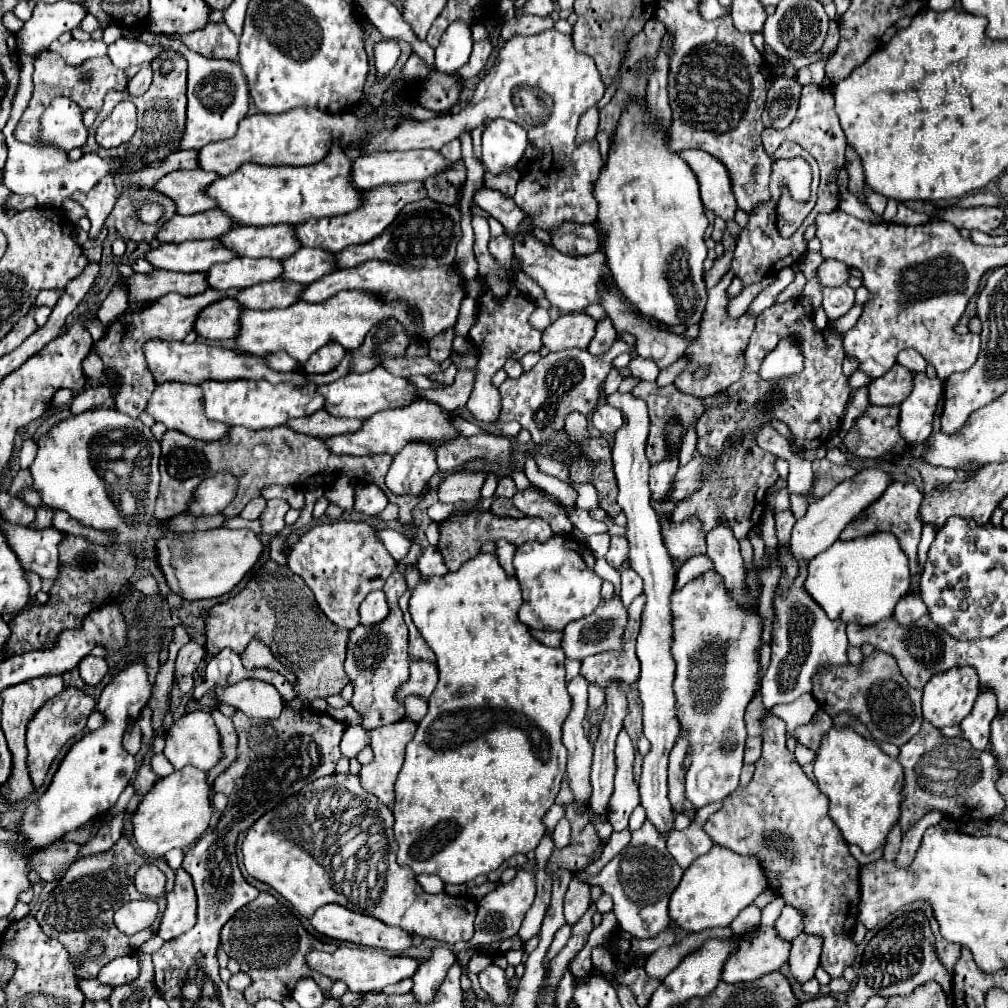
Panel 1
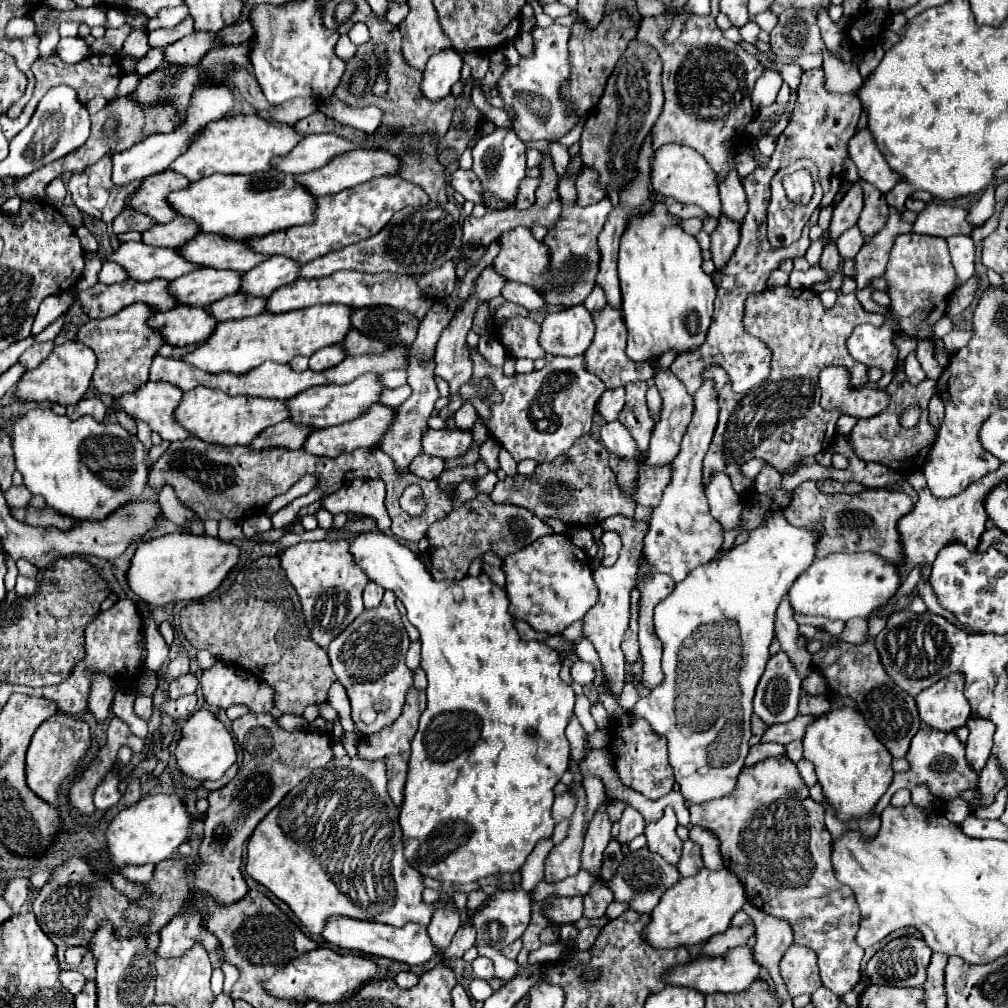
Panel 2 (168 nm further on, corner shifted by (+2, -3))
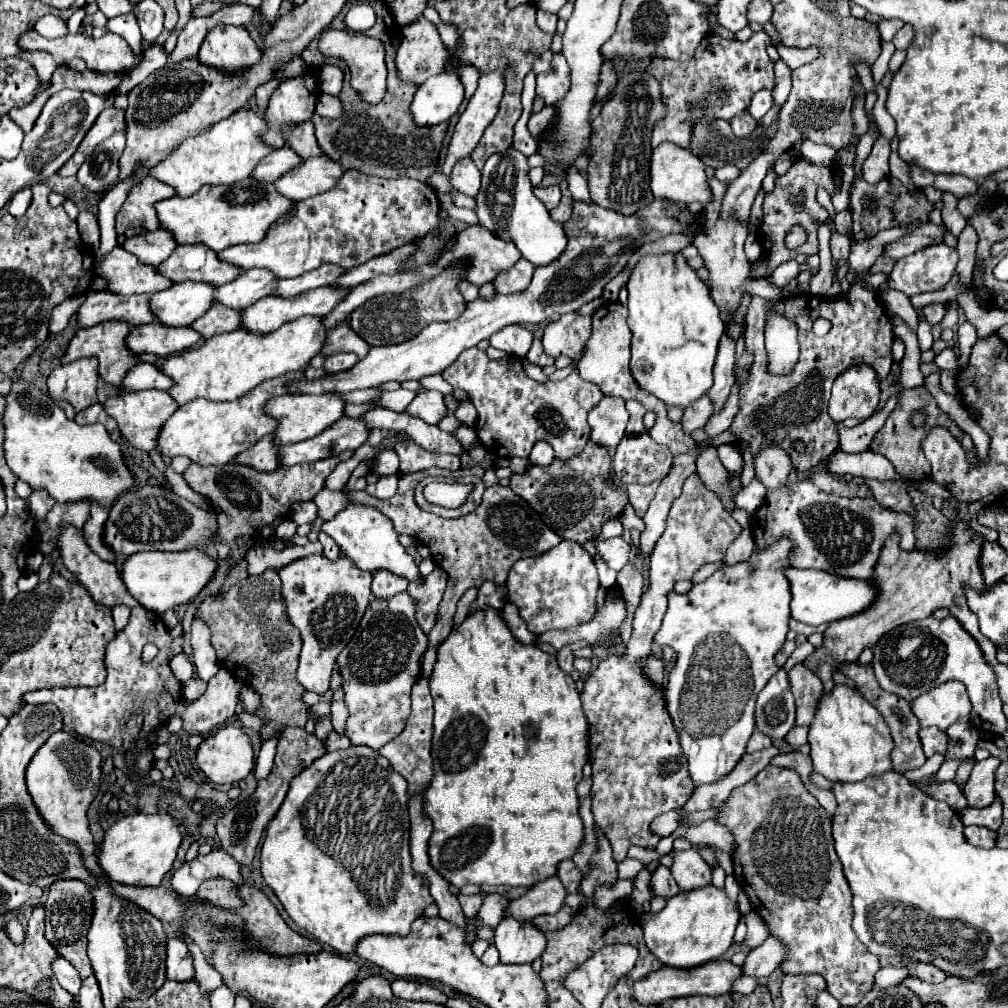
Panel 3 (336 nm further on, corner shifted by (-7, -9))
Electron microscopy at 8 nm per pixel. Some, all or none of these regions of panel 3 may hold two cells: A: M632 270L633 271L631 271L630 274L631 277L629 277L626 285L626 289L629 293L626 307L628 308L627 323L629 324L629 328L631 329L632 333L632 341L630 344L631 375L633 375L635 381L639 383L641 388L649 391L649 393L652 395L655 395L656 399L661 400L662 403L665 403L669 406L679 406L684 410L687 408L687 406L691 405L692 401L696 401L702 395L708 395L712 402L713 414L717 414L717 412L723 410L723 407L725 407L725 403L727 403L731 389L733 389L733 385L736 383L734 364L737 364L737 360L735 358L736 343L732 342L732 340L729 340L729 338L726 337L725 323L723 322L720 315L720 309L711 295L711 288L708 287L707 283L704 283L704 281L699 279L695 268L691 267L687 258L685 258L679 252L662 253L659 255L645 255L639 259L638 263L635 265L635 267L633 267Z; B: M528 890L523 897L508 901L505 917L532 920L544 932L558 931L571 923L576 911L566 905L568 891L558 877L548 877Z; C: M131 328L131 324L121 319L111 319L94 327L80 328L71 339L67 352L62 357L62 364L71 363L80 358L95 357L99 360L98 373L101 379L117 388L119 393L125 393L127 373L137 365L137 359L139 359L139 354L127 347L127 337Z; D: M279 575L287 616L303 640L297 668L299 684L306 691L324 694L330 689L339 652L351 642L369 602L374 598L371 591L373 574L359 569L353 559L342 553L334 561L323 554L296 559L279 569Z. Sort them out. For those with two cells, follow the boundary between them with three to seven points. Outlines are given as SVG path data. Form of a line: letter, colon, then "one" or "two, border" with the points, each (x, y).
A: two, border (725, 333), (719, 338), (716, 357), (711, 370), (713, 380), (706, 394)
B: two, border (565, 905), (553, 913), (538, 914), (531, 919)
C: one
D: one

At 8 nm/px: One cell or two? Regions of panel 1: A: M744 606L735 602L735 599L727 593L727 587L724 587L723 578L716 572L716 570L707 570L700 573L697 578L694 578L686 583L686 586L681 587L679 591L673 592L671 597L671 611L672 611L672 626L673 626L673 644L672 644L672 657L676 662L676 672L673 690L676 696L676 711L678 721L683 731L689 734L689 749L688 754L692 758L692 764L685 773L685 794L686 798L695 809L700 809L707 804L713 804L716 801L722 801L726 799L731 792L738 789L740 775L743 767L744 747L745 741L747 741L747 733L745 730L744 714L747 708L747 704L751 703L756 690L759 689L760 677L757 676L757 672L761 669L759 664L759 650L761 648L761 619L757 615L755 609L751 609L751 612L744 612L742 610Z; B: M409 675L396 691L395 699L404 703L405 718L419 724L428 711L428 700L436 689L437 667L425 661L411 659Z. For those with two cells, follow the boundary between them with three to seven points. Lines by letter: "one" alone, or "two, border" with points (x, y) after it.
A: one
B: two, border (427, 701), (418, 695), (410, 695), (405, 702)

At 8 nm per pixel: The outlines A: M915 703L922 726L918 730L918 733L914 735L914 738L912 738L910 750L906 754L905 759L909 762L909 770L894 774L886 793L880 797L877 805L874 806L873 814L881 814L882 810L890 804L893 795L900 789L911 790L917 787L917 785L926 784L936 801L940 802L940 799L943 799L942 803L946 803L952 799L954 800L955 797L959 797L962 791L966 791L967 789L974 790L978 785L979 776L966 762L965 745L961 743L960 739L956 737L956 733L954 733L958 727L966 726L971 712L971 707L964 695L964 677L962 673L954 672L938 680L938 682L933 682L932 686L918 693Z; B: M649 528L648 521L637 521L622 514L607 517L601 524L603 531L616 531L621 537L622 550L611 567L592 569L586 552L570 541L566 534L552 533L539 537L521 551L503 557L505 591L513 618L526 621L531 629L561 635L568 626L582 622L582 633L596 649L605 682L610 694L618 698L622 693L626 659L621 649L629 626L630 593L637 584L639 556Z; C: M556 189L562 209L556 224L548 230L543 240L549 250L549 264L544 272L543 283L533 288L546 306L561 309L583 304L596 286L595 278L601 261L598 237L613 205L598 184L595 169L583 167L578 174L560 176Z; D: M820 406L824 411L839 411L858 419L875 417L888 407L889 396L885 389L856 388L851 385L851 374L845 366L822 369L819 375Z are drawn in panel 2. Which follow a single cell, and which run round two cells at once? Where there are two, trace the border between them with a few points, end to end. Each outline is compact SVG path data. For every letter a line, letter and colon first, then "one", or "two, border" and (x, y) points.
A: two, border (922, 725), (938, 729), (954, 731)
B: two, border (593, 570), (592, 577), (597, 588), (597, 599), (585, 613), (583, 619)
C: two, border (577, 174), (574, 178), (574, 188), (575, 201), (578, 204), (590, 204), (606, 197)
D: one

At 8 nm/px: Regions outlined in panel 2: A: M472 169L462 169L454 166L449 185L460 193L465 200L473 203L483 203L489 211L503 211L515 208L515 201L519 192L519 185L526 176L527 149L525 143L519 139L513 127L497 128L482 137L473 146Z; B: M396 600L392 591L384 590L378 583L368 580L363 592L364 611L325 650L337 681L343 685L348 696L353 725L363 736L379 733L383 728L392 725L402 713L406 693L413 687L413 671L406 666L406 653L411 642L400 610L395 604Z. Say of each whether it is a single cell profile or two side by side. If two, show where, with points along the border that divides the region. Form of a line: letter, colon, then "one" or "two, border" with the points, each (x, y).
A: two, border (472, 169), (481, 184), (483, 202)
B: two, border (385, 590), (376, 606), (364, 608)

